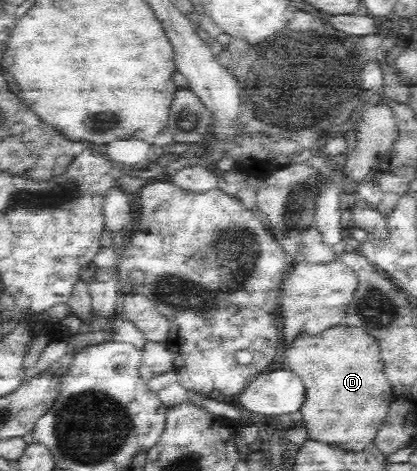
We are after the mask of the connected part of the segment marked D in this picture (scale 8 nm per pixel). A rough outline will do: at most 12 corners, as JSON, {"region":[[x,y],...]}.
{"region":[[344,321],[298,335],[286,369],[308,438],[374,442],[392,388],[378,342]]}

